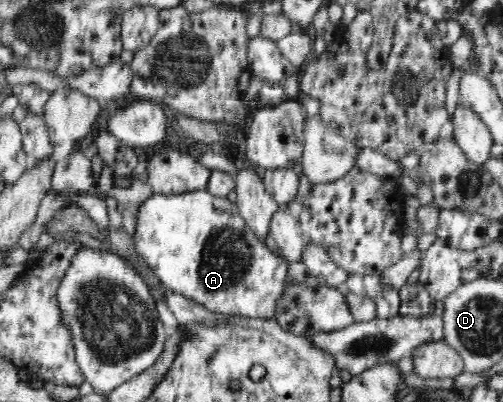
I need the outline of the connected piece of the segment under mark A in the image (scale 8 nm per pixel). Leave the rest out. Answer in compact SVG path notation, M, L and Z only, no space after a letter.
M207 188L173 195L153 193L139 205L135 235L131 239L136 253L147 263L167 289L193 299L210 312L248 315L271 319L277 297L285 288L288 261L258 241L240 217L237 204L227 197L213 195Z

